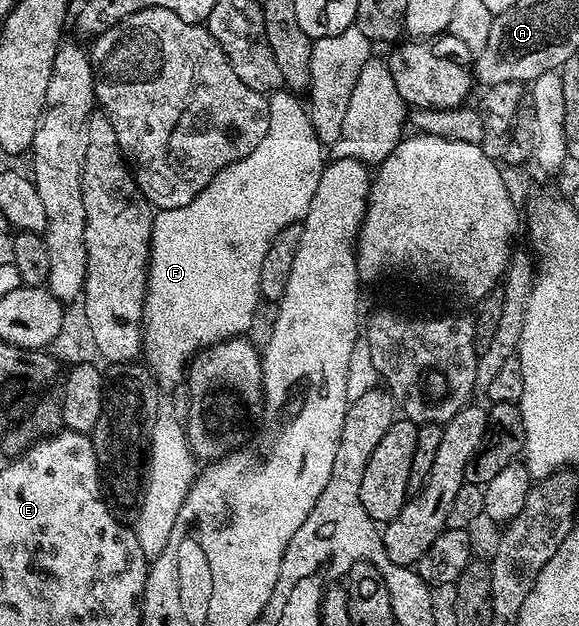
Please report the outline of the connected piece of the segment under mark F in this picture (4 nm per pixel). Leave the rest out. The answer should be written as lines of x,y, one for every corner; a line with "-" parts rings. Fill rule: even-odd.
270,101
269,131
255,152
222,168
191,204
154,213
145,311
141,320
143,358
162,391
173,390
186,381
187,364
193,361
198,350
244,335
249,332
245,330
252,328
257,302
262,301
259,268
263,268
263,256
267,256
273,237
283,228
300,223
311,208
315,188
319,188
319,176
327,165
324,153
304,101
294,106

